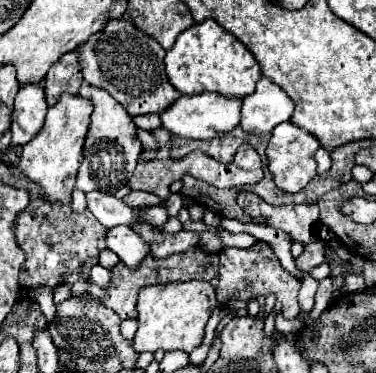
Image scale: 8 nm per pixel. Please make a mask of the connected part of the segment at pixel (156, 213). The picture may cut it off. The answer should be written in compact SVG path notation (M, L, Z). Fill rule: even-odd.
M156 205L156 207L146 207L142 211L142 219L146 219L146 223L150 223L152 227L160 227L162 223L166 223L168 215L166 215L166 209L162 205Z

